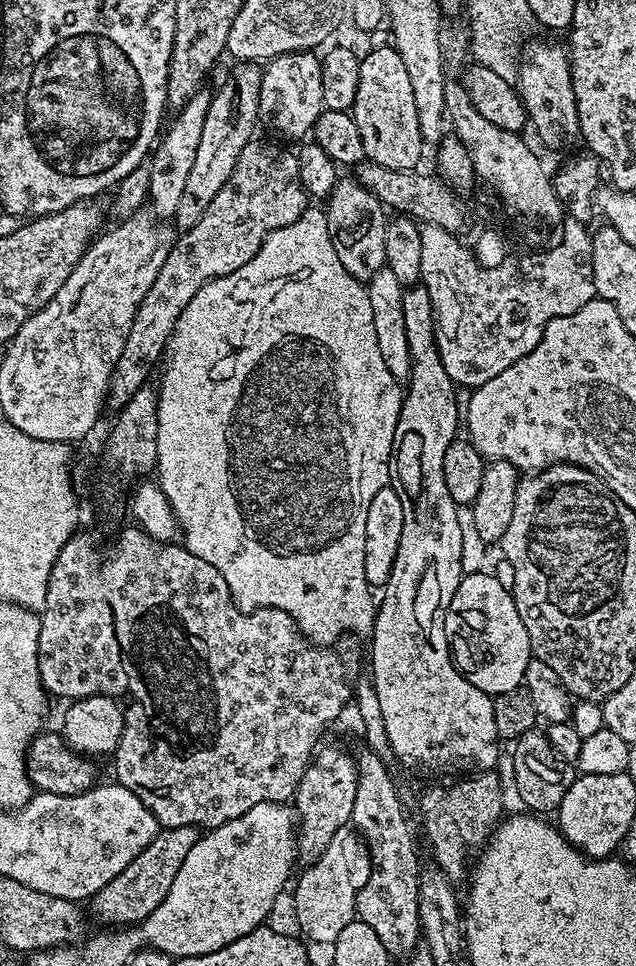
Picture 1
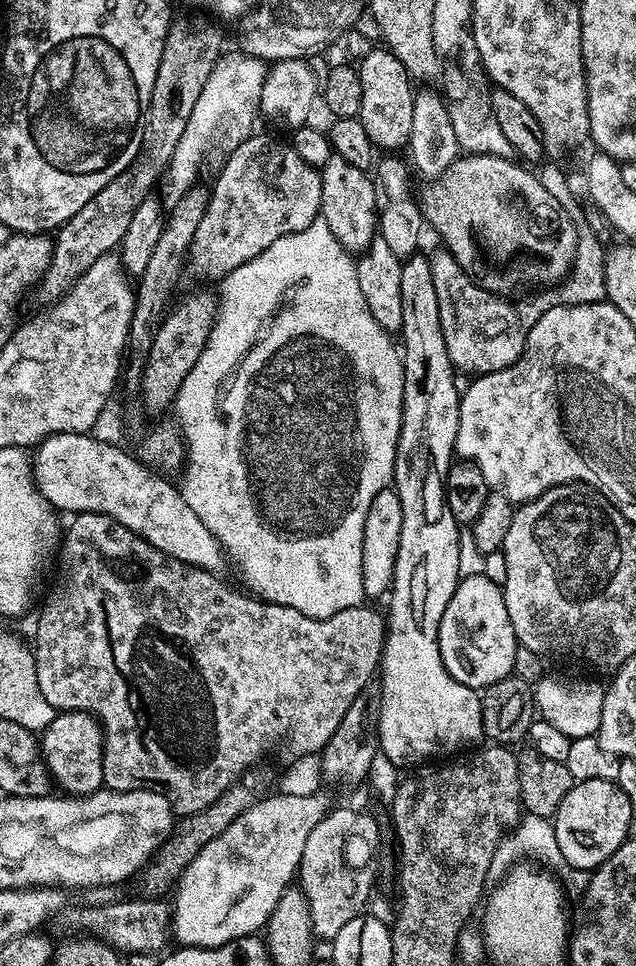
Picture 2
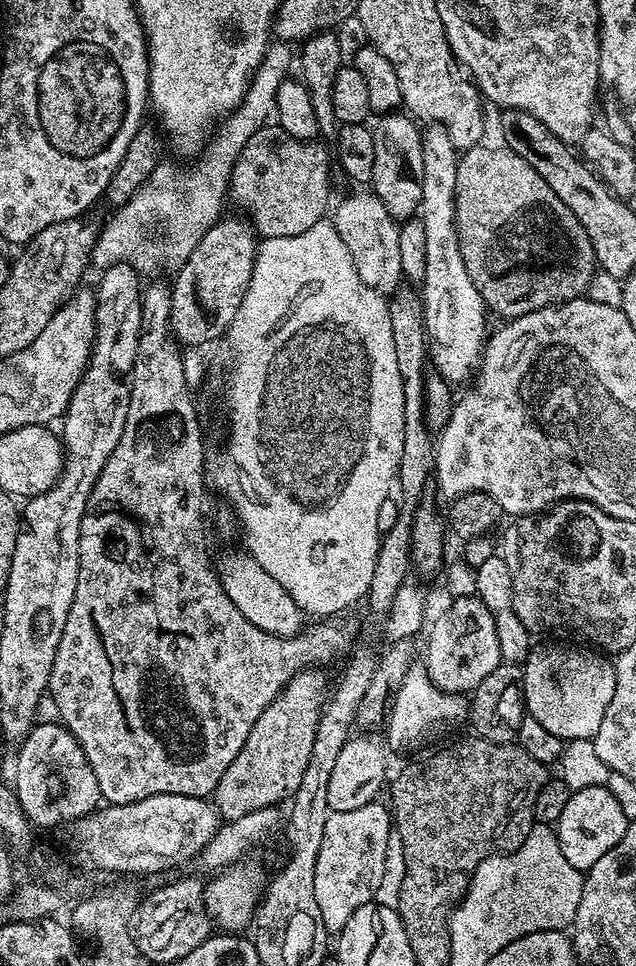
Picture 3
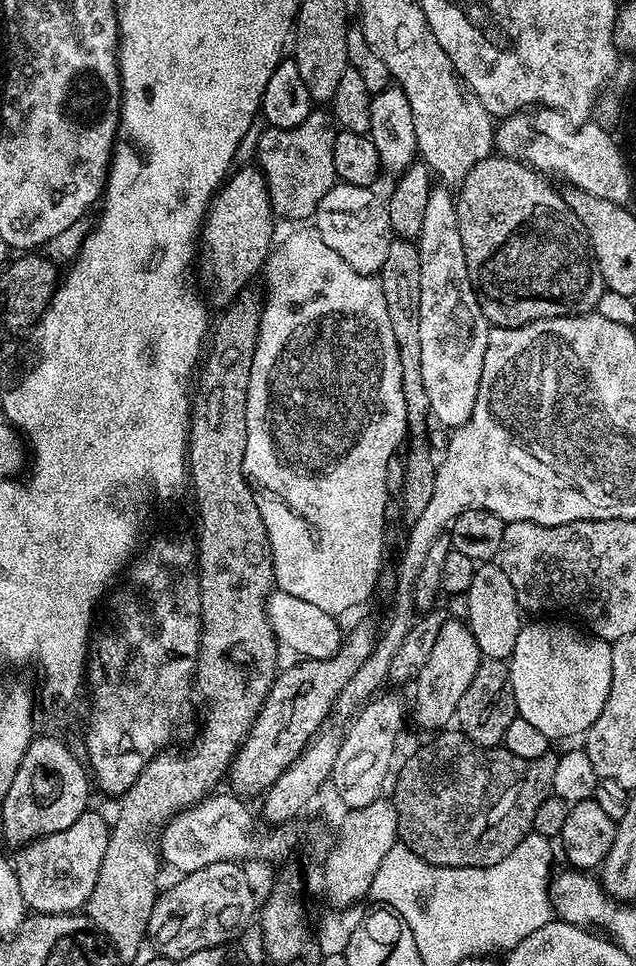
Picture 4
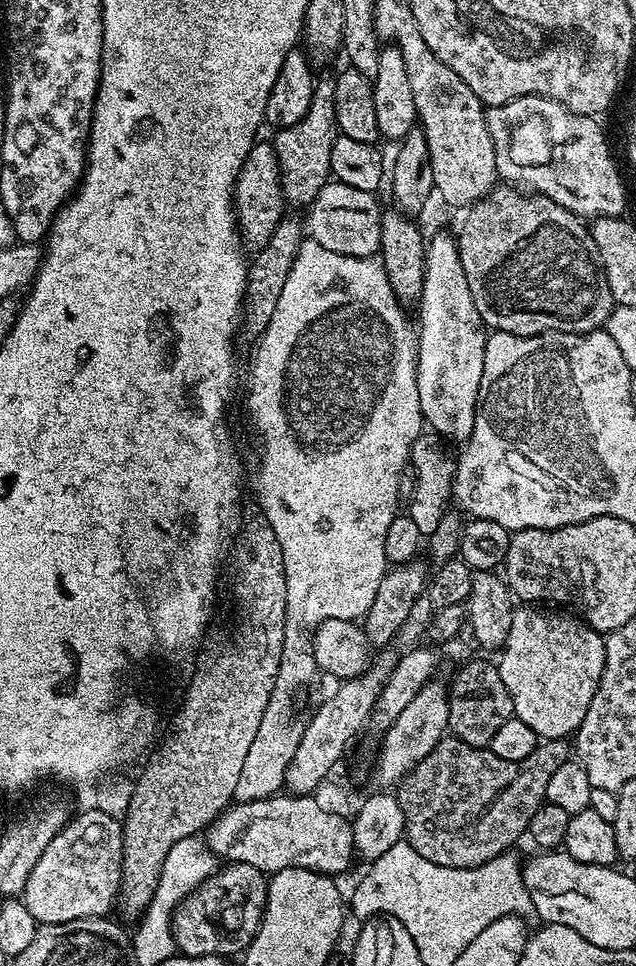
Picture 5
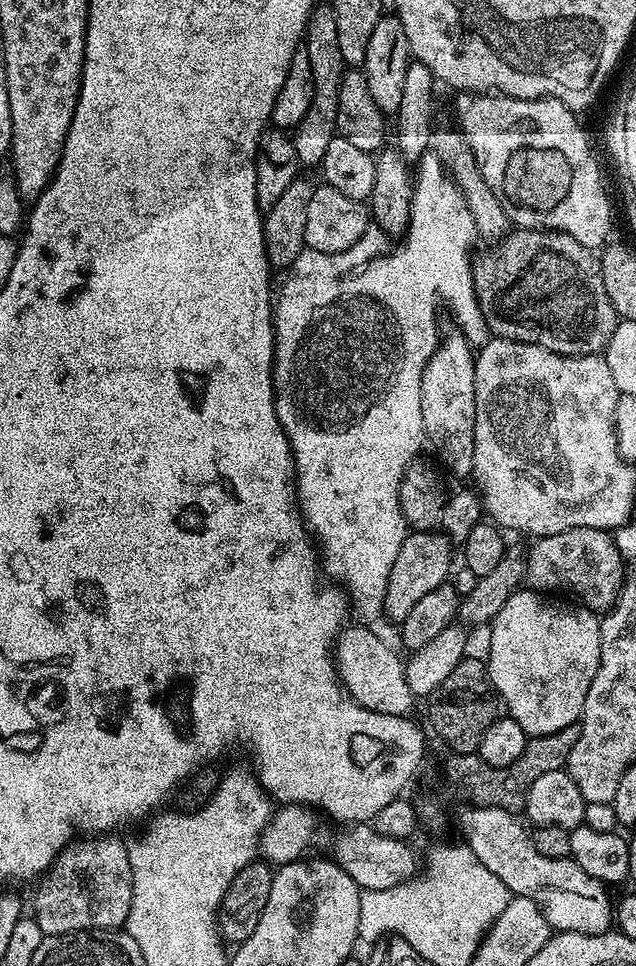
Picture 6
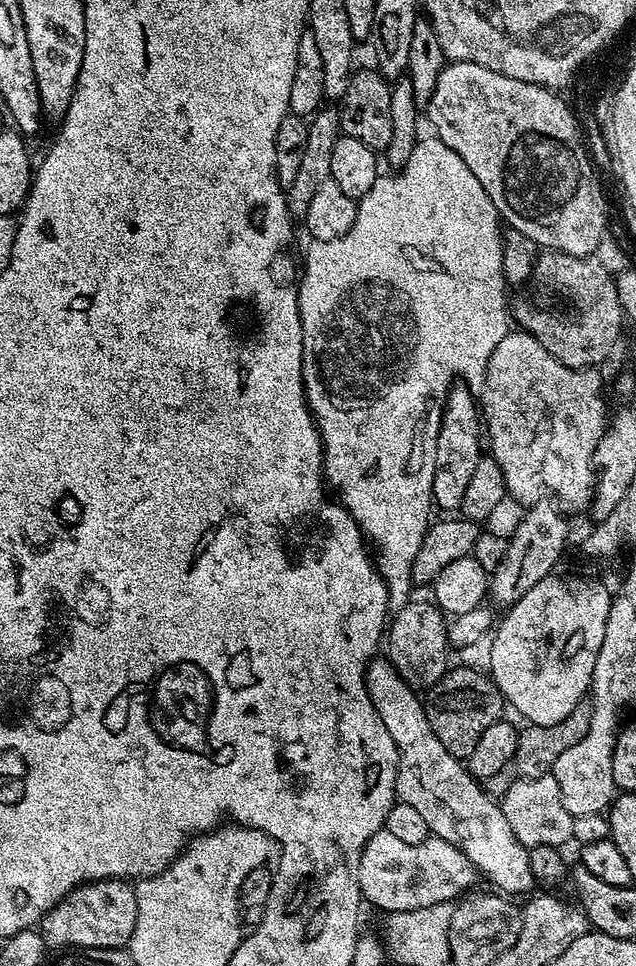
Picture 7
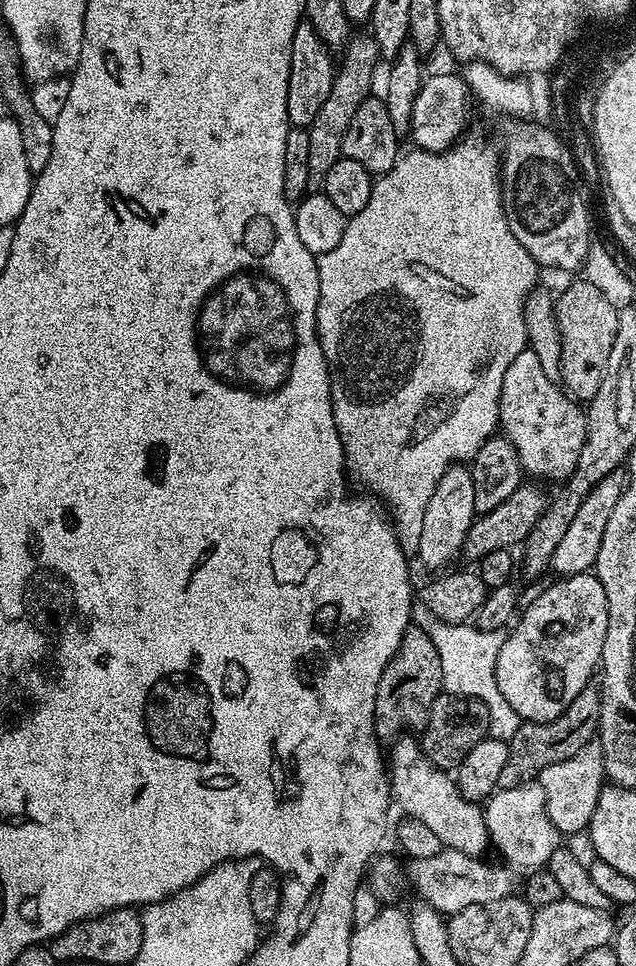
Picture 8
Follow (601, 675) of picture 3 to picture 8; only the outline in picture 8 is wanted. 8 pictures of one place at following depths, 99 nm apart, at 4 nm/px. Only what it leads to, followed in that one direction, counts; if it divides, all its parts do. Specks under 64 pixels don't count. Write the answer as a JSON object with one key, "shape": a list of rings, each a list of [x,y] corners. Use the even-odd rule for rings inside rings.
{"shape":[[[591,571],[565,575],[563,578],[556,578],[556,581],[529,606],[528,610],[523,612],[521,611],[519,613],[518,619],[515,621],[515,624],[517,623],[516,629],[513,630],[506,642],[504,640],[499,645],[496,653],[498,690],[502,692],[502,697],[506,698],[506,702],[511,706],[513,713],[516,713],[523,721],[542,722],[553,720],[564,713],[566,706],[570,706],[570,702],[574,702],[574,698],[578,698],[578,694],[593,679],[594,673],[597,671],[602,652],[602,642],[606,636],[606,622],[608,621],[608,615],[606,614],[606,592],[602,590],[602,582],[598,582],[598,578]]]}

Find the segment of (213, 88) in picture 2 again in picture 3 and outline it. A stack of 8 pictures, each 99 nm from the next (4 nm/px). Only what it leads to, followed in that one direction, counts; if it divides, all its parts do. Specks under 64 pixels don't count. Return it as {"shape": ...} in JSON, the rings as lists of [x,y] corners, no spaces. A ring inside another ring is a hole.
{"shape":[[[274,42],[269,45],[268,52],[264,56],[264,60],[260,64],[258,70],[252,76],[252,81],[248,86],[247,93],[244,95],[243,102],[240,103],[235,113],[229,115],[222,123],[224,123],[216,134],[216,140],[211,144],[208,152],[203,156],[196,167],[184,170],[168,160],[161,161],[160,165],[155,168],[151,174],[151,178],[132,196],[126,203],[119,205],[114,213],[106,222],[102,224],[98,241],[96,243],[93,265],[106,269],[114,265],[125,263],[126,259],[140,266],[141,273],[156,273],[158,270],[170,270],[177,272],[181,266],[185,264],[186,258],[194,252],[198,246],[198,242],[202,240],[208,229],[217,223],[224,210],[222,206],[228,198],[228,186],[232,178],[233,166],[236,165],[237,158],[246,142],[250,140],[251,134],[256,133],[260,128],[264,127],[269,121],[269,116],[275,113],[276,96],[278,88],[284,80],[289,77],[292,62],[294,66],[294,54],[292,58],[293,48],[286,42]]]}

